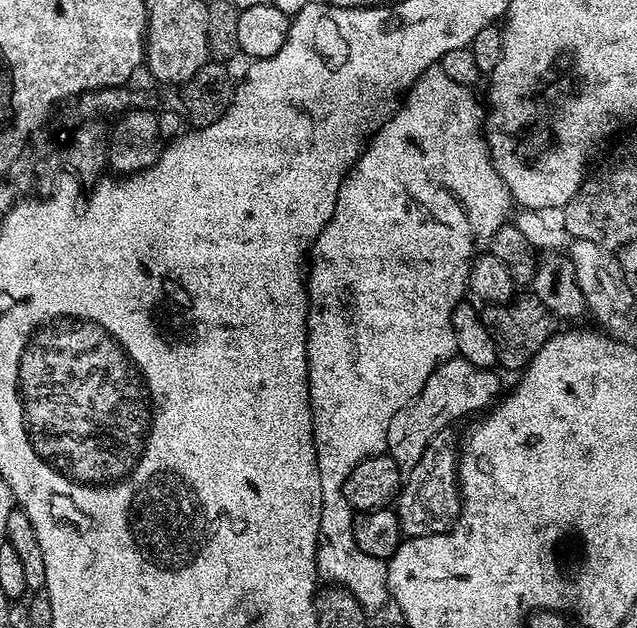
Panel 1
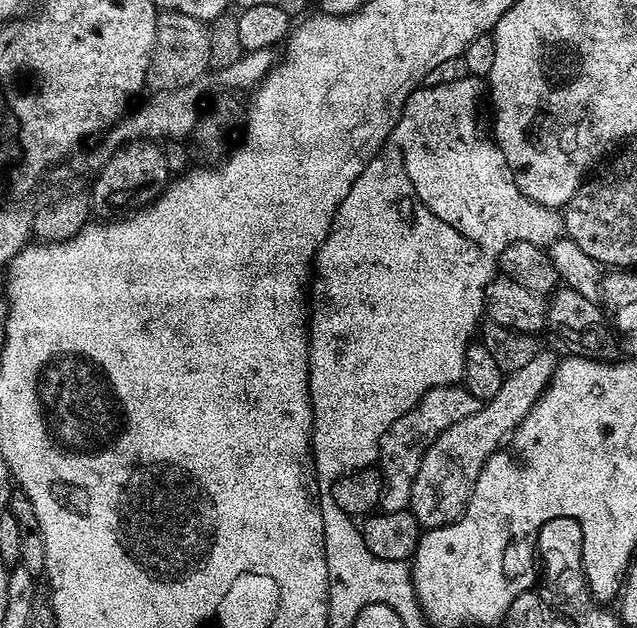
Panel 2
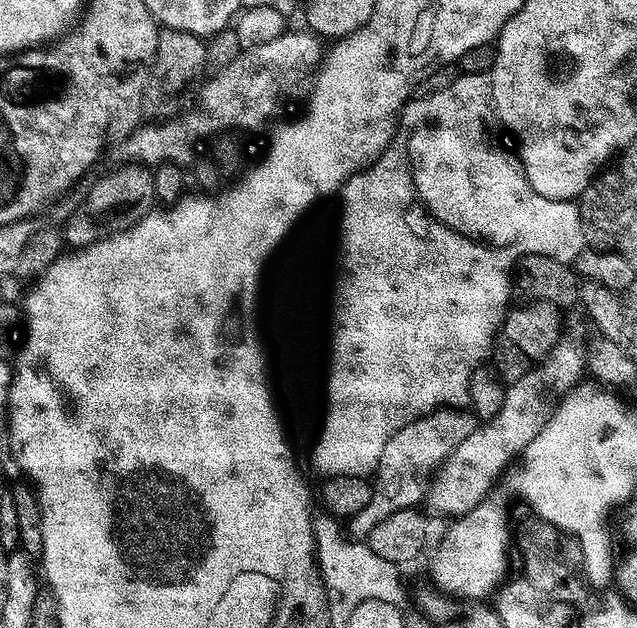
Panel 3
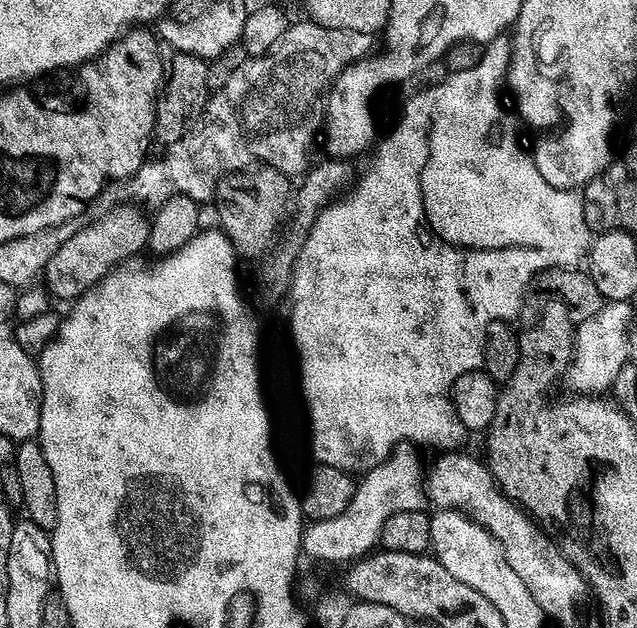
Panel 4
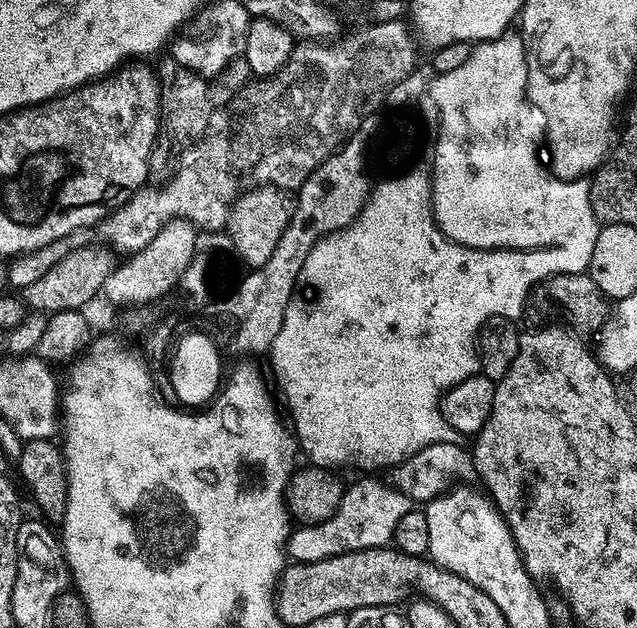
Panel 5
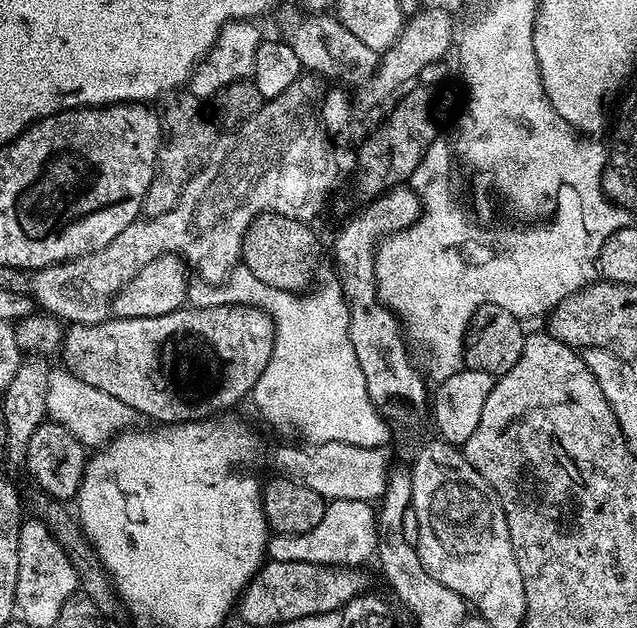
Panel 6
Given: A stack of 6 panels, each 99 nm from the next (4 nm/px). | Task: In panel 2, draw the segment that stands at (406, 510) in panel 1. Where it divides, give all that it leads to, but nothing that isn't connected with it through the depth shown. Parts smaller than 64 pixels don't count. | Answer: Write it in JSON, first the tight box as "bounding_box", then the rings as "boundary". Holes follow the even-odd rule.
{"bounding_box":[408,350,558,529],"boundary":[[[547,350],[537,352],[522,370],[514,370],[505,375],[502,386],[494,398],[481,403],[480,409],[462,422],[454,422],[424,452],[418,466],[418,474],[412,483],[412,493],[408,508],[421,529],[441,528],[455,524],[466,510],[472,487],[476,484],[482,466],[511,437],[516,428],[530,414],[530,410],[544,393],[558,363],[558,356]]]}

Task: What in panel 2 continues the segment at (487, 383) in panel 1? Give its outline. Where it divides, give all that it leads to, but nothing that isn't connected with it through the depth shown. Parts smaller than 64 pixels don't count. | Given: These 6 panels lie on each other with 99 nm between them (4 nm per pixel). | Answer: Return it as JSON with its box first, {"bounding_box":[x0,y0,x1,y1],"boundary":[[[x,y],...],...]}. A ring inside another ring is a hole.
{"bounding_box":[378,383,481,512],"boundary":[[[459,383],[447,384],[441,388],[432,388],[402,418],[398,418],[386,430],[380,440],[378,471],[384,482],[380,491],[379,511],[402,512],[408,508],[408,499],[412,493],[412,483],[418,474],[418,466],[422,462],[424,452],[454,422],[462,422],[462,418],[470,418],[481,406],[481,400],[474,398],[470,390]]]}

